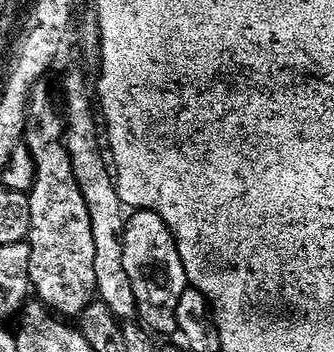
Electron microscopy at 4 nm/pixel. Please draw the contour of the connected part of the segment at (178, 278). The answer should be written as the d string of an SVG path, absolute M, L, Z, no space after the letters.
M147 208L131 211L126 216L126 229L122 235L124 246L124 274L132 282L132 294L136 298L134 311L137 319L151 333L171 332L176 329L176 298L188 286L184 274L184 262L178 253L173 234L160 214Z

